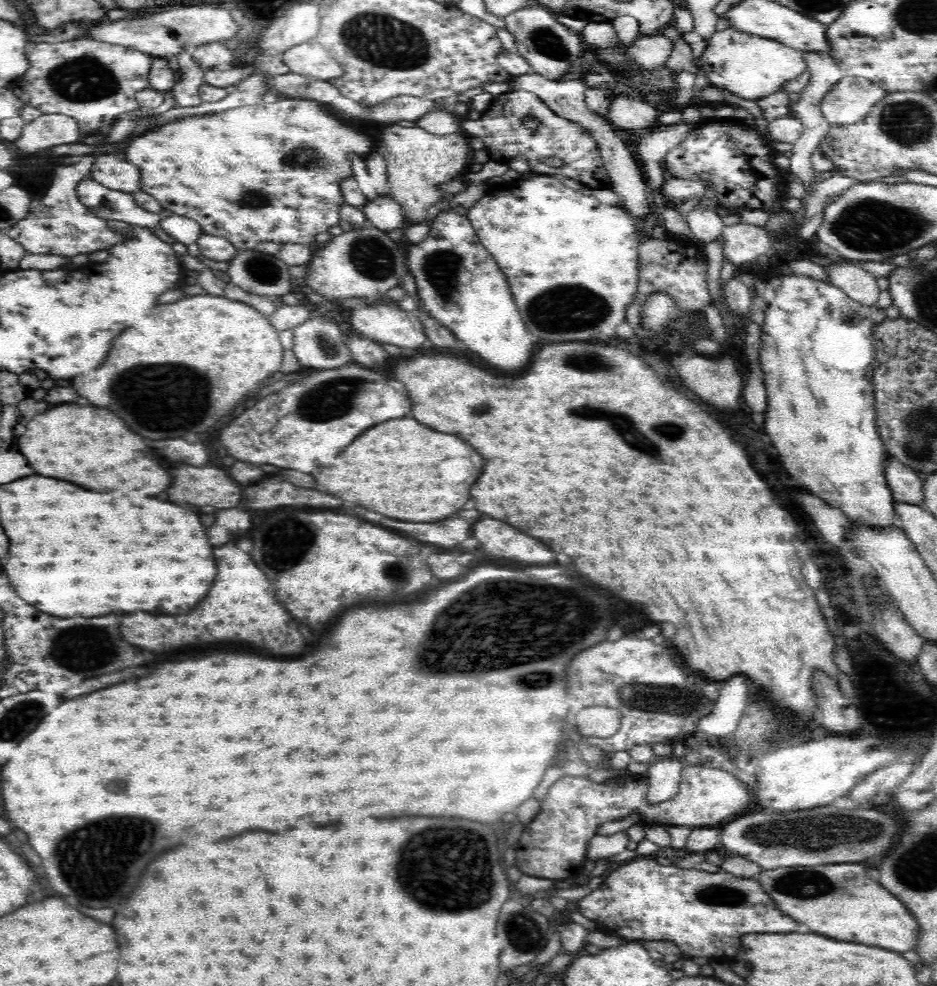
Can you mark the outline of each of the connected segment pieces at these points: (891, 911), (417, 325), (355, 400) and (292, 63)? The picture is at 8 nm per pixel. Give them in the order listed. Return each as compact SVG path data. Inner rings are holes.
M834 863L820 864L816 866L784 867L770 870L762 869L757 876L757 881L770 894L770 898L784 912L786 916L792 916L796 922L810 928L810 932L834 938L834 940L848 940L848 942L860 942L860 944L872 944L880 948L888 948L894 952L900 952L908 962L918 964L918 954L912 950L916 946L918 936L918 924L912 918L912 914L904 908L900 900L896 900L887 888L879 882L868 878L867 866L862 863Z
M377 304L351 310L350 324L360 335L382 344L411 349L428 344L420 319L414 312L404 311L398 306Z
M354 362L351 364L328 370L310 368L309 376L302 382L292 380L286 388L262 398L256 406L244 410L238 418L226 424L220 430L216 442L224 446L234 460L256 466L272 464L278 468L292 468L310 474L312 468L328 464L358 434L378 422L404 416L412 406L408 396L392 388L382 374L354 366ZM300 448L304 448L306 454L300 454L304 452Z
M315 40L282 52L281 57L292 73L306 76L313 81L330 82L344 75L344 69L332 58L329 50Z

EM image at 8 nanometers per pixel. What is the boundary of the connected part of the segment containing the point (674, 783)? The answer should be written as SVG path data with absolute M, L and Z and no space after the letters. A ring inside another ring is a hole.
M666 756L652 762L647 773L646 800L651 804L657 804L674 798L679 793L683 766L683 760Z

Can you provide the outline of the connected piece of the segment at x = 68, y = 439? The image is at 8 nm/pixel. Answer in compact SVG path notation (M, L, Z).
M68 404L52 408L44 414L34 416L26 424L26 434L18 438L18 450L28 458L28 464L36 474L74 482L96 492L108 490L114 492L114 496L156 496L172 484L172 476L158 464L158 460L152 454L148 454L144 440L132 430L128 430L126 424L106 408Z

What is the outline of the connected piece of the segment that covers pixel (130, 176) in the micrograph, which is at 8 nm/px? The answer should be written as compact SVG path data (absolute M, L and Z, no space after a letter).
M104 154L96 158L92 178L112 190L140 192L140 170L114 154Z

